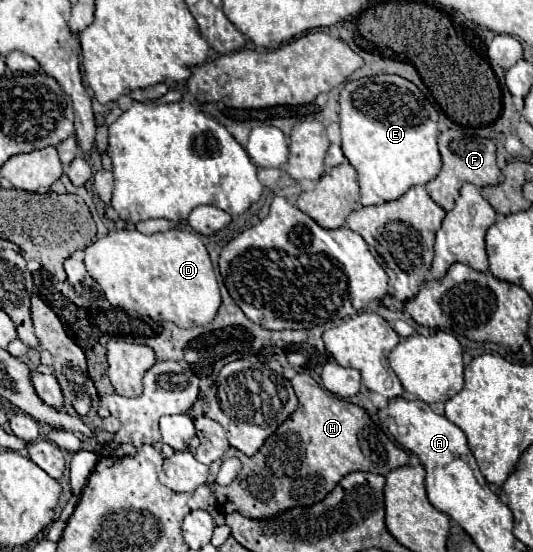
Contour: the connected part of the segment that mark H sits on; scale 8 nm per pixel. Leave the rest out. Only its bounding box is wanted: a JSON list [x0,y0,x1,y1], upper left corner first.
[208,373,386,519]

